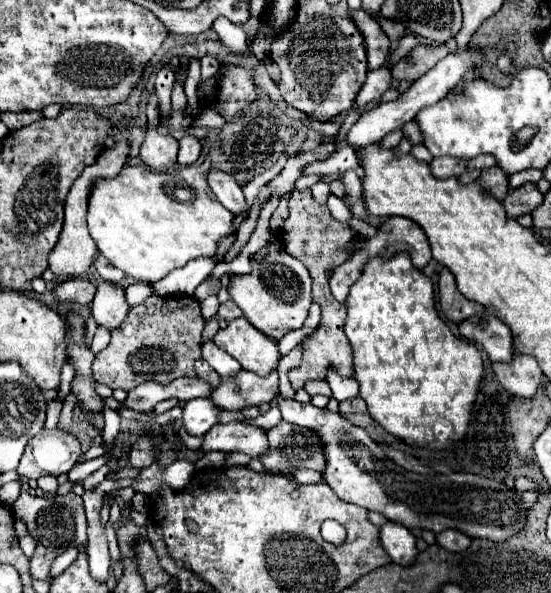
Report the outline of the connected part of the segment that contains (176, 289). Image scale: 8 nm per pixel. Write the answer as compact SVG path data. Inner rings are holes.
M198 258L190 260L184 268L168 274L166 278L152 284L154 296L168 298L168 296L192 296L196 286L212 272L216 258Z

